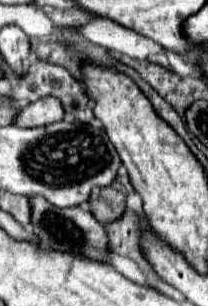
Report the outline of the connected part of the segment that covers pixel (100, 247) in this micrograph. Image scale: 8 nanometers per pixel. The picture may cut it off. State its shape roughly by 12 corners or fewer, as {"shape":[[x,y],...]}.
{"shape":[[30,196],[44,246],[106,260],[106,230],[80,206]]}

